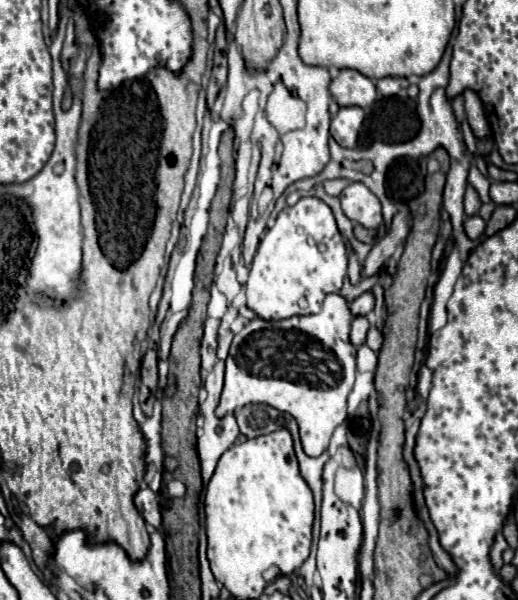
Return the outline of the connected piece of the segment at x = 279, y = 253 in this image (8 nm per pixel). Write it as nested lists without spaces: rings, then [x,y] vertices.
[[[302,197],[294,207],[284,207],[276,219],[276,225],[266,231],[266,237],[262,239],[254,255],[252,269],[246,281],[246,301],[248,301],[246,305],[266,321],[280,321],[292,315],[318,313],[324,297],[328,293],[338,293],[342,289],[346,269],[348,269],[346,247],[330,207],[316,197]]]

